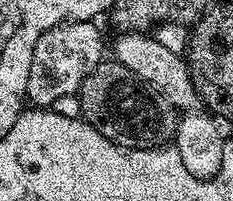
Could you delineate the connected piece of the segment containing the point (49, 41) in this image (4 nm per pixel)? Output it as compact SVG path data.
M63 21L61 25L53 25L40 39L36 39L36 51L32 51L32 67L28 71L28 87L26 95L29 104L34 107L54 107L57 101L65 97L73 98L84 79L104 60L102 53L102 33L94 21Z

